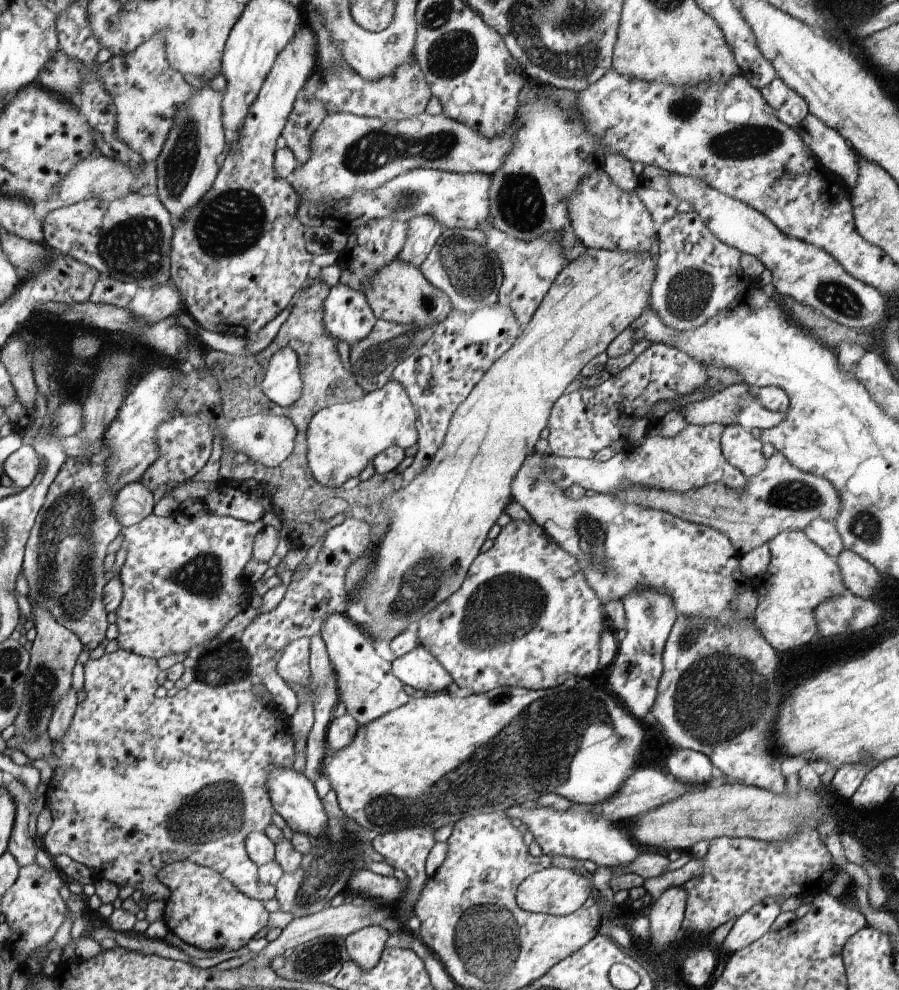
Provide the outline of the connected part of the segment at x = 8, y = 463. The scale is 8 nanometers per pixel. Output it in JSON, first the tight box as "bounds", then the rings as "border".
{"bounds":[1,445,43,489],"border":[[[23,445],[1,464],[3,473],[12,479],[13,486],[26,489],[36,478],[43,464],[31,445]]]}

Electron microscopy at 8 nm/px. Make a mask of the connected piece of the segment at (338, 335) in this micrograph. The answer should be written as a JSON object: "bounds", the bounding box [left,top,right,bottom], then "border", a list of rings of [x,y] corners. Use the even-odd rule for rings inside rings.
{"bounds":[323,283,378,346],"border":[[[341,283],[331,288],[323,308],[323,324],[329,336],[332,336],[336,342],[344,340],[349,346],[359,343],[360,340],[367,339],[371,335],[372,328],[377,323],[378,318],[375,317],[365,292],[350,289]]]}

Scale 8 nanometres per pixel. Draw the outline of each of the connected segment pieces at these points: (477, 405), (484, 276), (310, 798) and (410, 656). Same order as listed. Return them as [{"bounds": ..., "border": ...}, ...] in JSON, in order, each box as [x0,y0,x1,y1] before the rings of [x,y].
[{"bounds":[351,250,659,641],"border":[[[586,250],[586,256],[580,256],[576,262],[570,262],[567,267],[559,273],[559,277],[555,280],[554,286],[547,293],[547,297],[540,304],[539,310],[535,313],[534,319],[526,327],[517,340],[514,347],[510,348],[499,360],[496,360],[495,365],[488,371],[488,376],[484,376],[484,384],[480,384],[480,388],[476,388],[476,392],[472,392],[472,396],[468,396],[468,400],[464,400],[464,408],[460,408],[460,412],[456,412],[456,420],[451,420],[452,428],[448,427],[447,437],[443,441],[440,448],[440,456],[432,458],[432,468],[427,468],[417,479],[411,483],[402,485],[402,488],[394,494],[384,496],[381,499],[380,505],[382,510],[390,512],[389,530],[384,539],[376,548],[377,560],[373,574],[367,579],[367,584],[360,586],[358,590],[354,590],[351,595],[352,600],[363,600],[366,605],[366,611],[374,617],[374,624],[362,625],[362,631],[369,636],[372,641],[389,639],[391,640],[396,635],[392,635],[392,630],[403,632],[403,630],[413,621],[420,621],[431,610],[435,610],[444,600],[451,598],[461,587],[464,580],[467,579],[471,565],[480,556],[480,548],[488,536],[488,532],[492,529],[495,523],[499,521],[499,517],[506,511],[508,504],[514,499],[512,486],[522,462],[528,459],[534,450],[534,444],[540,438],[540,432],[546,428],[548,424],[548,416],[550,408],[554,405],[554,400],[557,402],[560,396],[564,394],[566,386],[580,374],[580,370],[590,362],[598,354],[605,352],[609,344],[626,328],[631,326],[650,306],[651,288],[654,286],[656,276],[658,275],[659,263],[658,251],[656,254],[650,252],[618,252],[618,250]]]},{"bounds":[422,228,503,313],"border":[[[448,228],[443,230],[443,235],[439,237],[438,243],[432,248],[431,255],[422,264],[422,272],[427,280],[446,293],[450,298],[454,311],[460,313],[472,313],[484,306],[495,304],[499,301],[499,289],[503,285],[503,270],[498,254],[490,250],[487,244],[487,236],[478,229]]]},{"bounds":[267,767,330,839],"border":[[[277,767],[270,773],[267,786],[270,790],[270,798],[275,812],[284,819],[286,825],[294,833],[301,833],[312,839],[325,836],[330,818],[327,816],[326,807],[322,800],[317,796],[312,780],[309,780],[303,773],[295,772],[293,768]]]},{"bounds":[392,645,452,693],"border":[[[419,645],[411,652],[392,662],[394,674],[414,689],[425,693],[438,693],[452,684],[452,676],[431,654],[430,650]]]}]

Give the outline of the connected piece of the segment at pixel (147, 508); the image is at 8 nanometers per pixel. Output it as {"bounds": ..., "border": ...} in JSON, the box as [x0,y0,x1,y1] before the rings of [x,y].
{"bounds":[114,481,155,528],"border":[[[137,481],[124,486],[118,492],[114,514],[126,528],[139,524],[152,515],[155,504],[153,492],[146,489],[142,482]]]}

